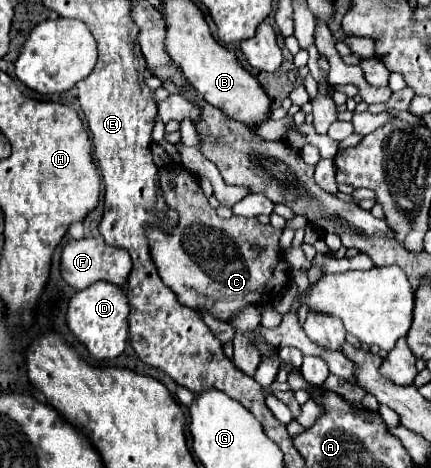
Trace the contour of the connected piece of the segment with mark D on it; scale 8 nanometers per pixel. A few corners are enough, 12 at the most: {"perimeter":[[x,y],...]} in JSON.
{"perimeter":[[98,281],[70,299],[66,323],[96,361],[128,339],[126,293]]}

